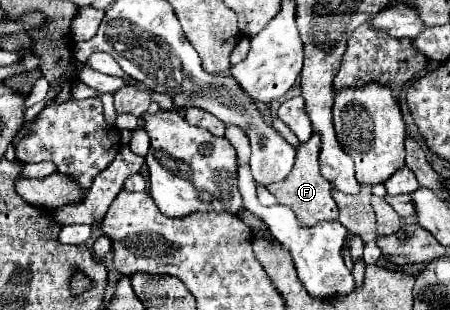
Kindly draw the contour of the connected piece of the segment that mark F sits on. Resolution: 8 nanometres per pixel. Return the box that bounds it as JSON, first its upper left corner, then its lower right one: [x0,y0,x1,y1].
[267,133,337,227]

